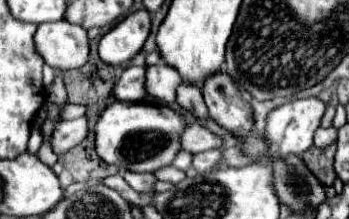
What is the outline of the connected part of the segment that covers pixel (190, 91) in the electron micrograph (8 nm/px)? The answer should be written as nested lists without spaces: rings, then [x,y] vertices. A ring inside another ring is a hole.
[[[182,83],[182,85],[178,87],[176,101],[178,101],[186,111],[196,113],[198,117],[208,117],[208,111],[206,111],[204,99],[202,99],[200,87],[190,87],[190,83]]]

